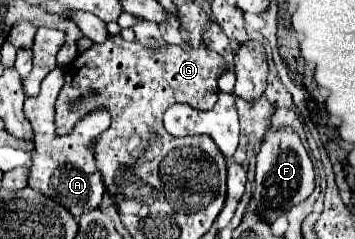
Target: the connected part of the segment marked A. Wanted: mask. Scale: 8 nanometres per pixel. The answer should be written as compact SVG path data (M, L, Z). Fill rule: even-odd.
M58 65L42 81L40 93L36 97L27 97L24 102L24 115L28 117L36 135L28 185L44 195L48 193L78 219L84 211L96 209L104 195L102 175L94 161L94 141L110 127L110 115L106 111L94 111L88 115L88 121L77 123L70 135L58 136L55 132L54 107L64 85L64 75L64 66Z

